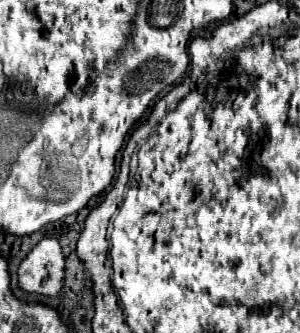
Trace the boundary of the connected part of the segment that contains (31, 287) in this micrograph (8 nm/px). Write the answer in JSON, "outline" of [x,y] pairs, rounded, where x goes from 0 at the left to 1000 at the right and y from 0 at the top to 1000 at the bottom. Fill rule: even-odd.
{"outline":[[[143,715],[57,805],[63,865],[203,901],[217,859],[217,769],[183,715]]]}

